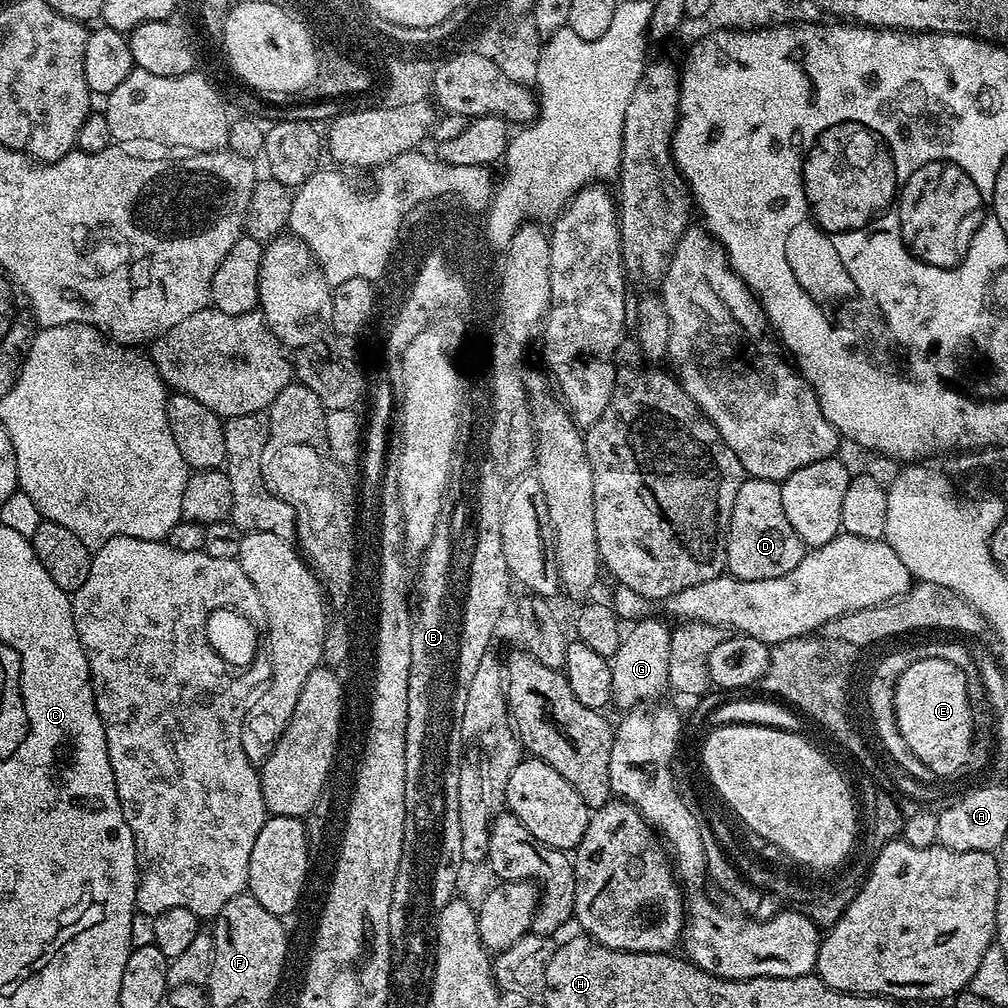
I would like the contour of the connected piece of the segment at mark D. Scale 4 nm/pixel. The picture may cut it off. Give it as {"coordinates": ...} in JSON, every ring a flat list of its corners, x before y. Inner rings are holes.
{"coordinates":[[745,478,738,490,738,498,734,498,734,510,730,514,727,571,738,580,781,578,802,562,805,553,805,545,801,544,794,526,790,526,790,518,786,518,786,510,782,507,780,484,774,480]]}

